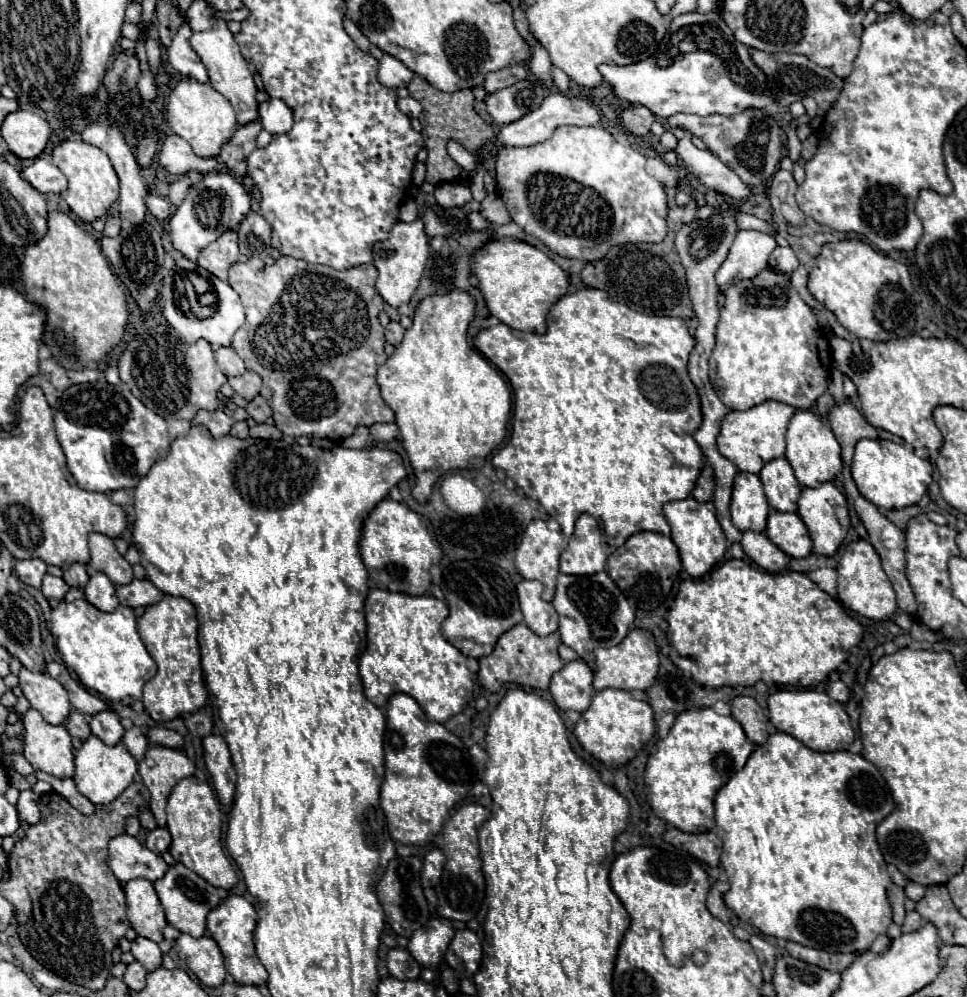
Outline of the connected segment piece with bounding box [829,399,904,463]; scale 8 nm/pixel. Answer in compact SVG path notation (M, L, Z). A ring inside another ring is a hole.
M845 399L845 403L835 405L829 413L829 427L835 433L841 449L843 449L843 461L849 463L853 457L853 447L857 441L861 439L889 439L895 443L903 444L904 441L901 437L873 427L865 421L865 417L861 415L861 411L849 401Z

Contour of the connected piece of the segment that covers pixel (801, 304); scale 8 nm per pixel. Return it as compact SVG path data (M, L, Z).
M763 269L763 273L759 273L757 277L753 279L747 279L747 281L739 281L739 285L731 285L725 289L725 305L721 307L721 313L719 313L719 323L717 323L717 345L713 349L712 355L709 360L709 377L713 384L713 389L717 393L717 397L729 407L729 409L735 409L735 411L745 411L745 409L751 409L767 399L775 399L775 401L781 401L781 403L787 403L795 409L809 409L819 395L823 395L827 391L827 375L829 375L829 343L827 339L821 335L821 329L819 329L819 323L817 323L817 317L813 313L813 309L799 297L799 293L791 287L787 275L783 273L777 273L773 269Z

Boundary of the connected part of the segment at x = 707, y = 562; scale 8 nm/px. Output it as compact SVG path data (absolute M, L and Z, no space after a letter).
M691 495L687 499L681 499L681 501L671 501L667 503L665 507L665 517L671 525L671 535L673 535L673 541L679 549L679 555L681 555L681 563L683 563L683 569L693 577L703 577L707 571L713 569L713 565L725 555L727 547L729 547L729 541L727 537L723 535L721 527L719 527L719 521L717 521L717 511L715 511L715 505L711 501L707 503L699 503L695 501Z

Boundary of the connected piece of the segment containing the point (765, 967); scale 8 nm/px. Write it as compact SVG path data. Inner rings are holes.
M753 935L749 939L751 947L755 949L757 957L759 957L759 963L761 963L761 971L763 971L763 979L765 981L771 981L773 977L773 969L775 969L775 959L777 959L777 951L773 945L769 945L767 941L763 941L761 937Z

